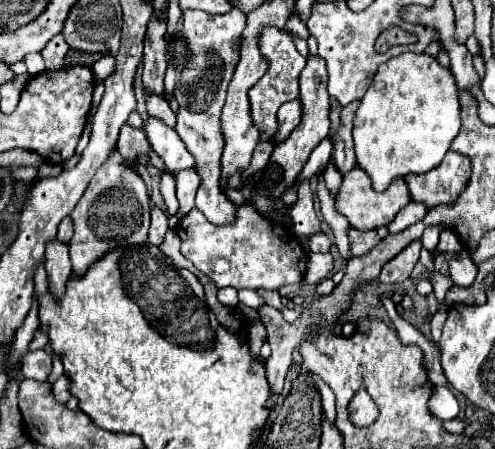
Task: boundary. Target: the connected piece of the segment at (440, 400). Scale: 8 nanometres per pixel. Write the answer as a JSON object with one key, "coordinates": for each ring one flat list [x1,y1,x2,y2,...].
{"coordinates":[[435,387,435,395,431,397,431,401,433,401,433,407,431,407,433,415,439,415,439,419,443,419,443,421,455,419,461,411,459,401,447,387]]}

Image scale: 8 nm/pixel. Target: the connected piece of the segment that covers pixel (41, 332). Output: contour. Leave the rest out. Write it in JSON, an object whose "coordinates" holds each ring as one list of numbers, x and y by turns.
{"coordinates":[[37,327,35,335,33,335,33,341,29,343,29,351,35,351,35,349,45,349,49,345,49,339,47,339,47,333,43,327]]}

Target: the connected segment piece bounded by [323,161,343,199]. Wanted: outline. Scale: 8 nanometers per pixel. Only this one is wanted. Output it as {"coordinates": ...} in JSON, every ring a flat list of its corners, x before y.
{"coordinates":[[329,161,327,169,325,169,325,173,323,173,323,179,325,179,325,185,327,185,331,197,335,199,337,193,339,193,339,185,341,185,341,179,343,179,343,177,339,177,339,171,337,171,337,167,333,167,333,161]]}

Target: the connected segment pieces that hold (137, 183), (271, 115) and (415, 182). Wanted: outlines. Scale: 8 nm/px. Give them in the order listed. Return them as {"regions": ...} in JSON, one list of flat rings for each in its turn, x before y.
{"regions":[[[113,149,111,159,107,159,107,163,99,167,89,187,85,189,83,197,77,201,77,205,69,213,73,221,73,229,75,229,69,241,73,275,83,277,95,261,99,261,103,255,107,255,115,247,147,243,149,209,151,205,149,205,149,191,145,181,137,175,135,169,125,167,119,153]],[[263,27,257,39,259,51,267,61,267,71,265,75,249,89,249,105,251,105,251,119,253,125,259,129,261,133,261,141,273,141,279,129,277,123,277,111,283,103,293,101,299,97,299,75,305,67,305,57,301,57,301,53,295,49,293,37,289,35,287,29,279,29,279,27]],[[447,151,439,167,419,175,407,175,405,181,415,201,425,203,427,207,435,207,435,205,451,205,465,191,469,177,471,177,471,161,465,155]]]}

